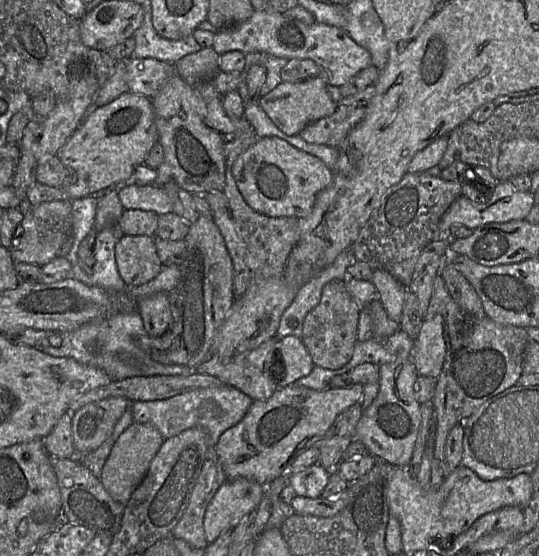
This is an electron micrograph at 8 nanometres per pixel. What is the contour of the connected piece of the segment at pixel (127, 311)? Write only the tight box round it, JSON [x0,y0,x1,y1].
[39,196,196,380]

